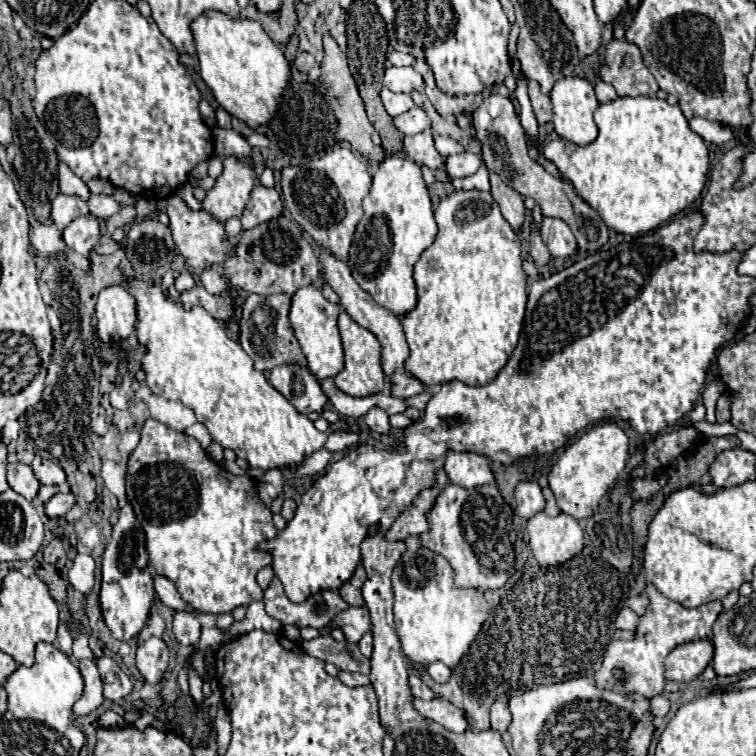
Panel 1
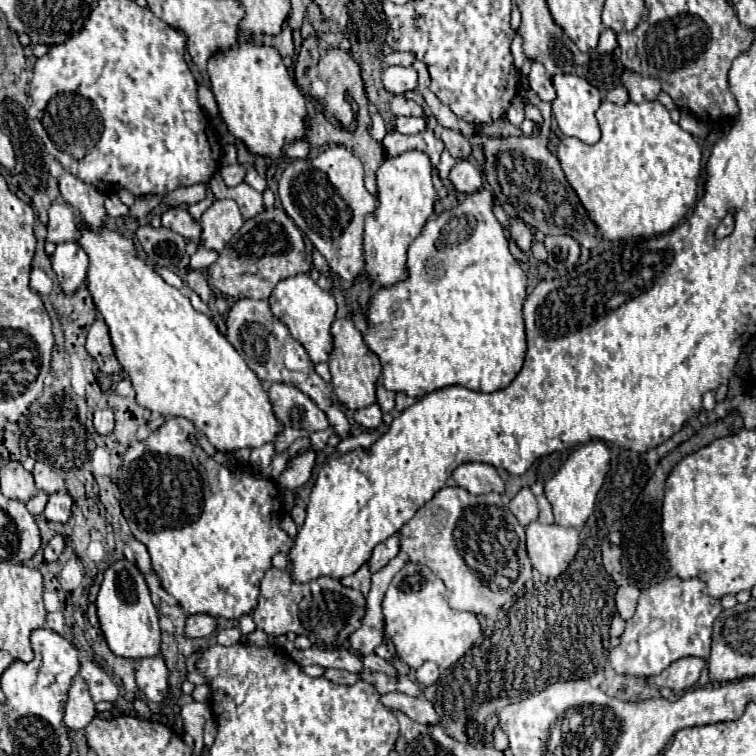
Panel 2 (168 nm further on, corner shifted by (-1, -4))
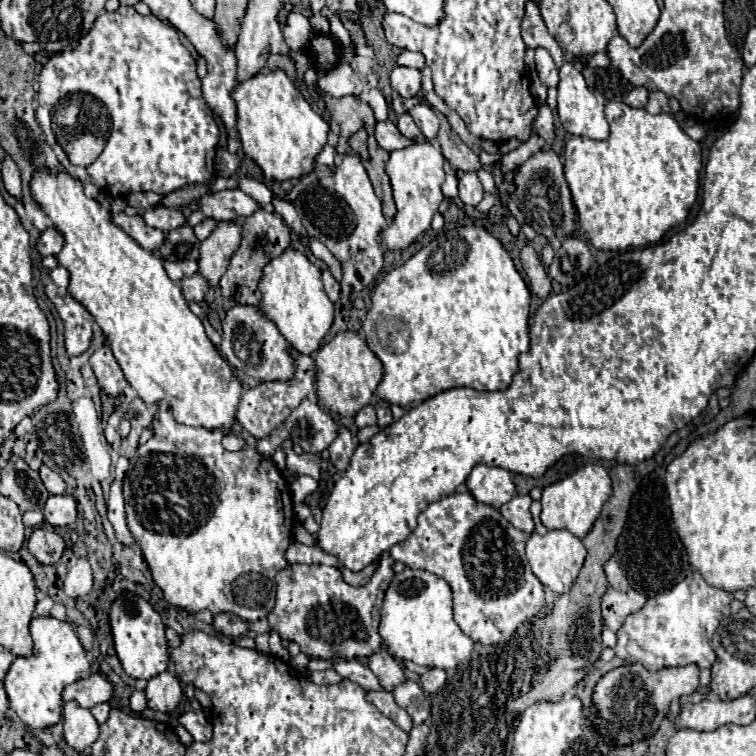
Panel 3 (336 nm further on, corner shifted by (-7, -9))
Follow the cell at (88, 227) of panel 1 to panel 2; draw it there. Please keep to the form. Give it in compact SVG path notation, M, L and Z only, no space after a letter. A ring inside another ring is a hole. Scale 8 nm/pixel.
M79 241L59 243L55 253L51 255L51 263L53 263L53 271L57 273L57 279L61 283L61 289L65 293L73 293L87 277L89 257L81 249Z

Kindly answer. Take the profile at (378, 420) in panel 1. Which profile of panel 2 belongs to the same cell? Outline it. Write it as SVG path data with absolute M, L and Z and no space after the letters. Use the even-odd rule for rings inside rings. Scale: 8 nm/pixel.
M373 403L369 407L363 407L363 409L355 411L355 421L359 425L363 425L365 429L377 429L383 423L383 411L377 403Z

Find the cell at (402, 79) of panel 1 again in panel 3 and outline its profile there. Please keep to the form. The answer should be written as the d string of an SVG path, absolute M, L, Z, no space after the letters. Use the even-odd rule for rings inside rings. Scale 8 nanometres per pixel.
M395 66L391 70L391 86L405 98L413 98L421 90L421 72L417 68Z

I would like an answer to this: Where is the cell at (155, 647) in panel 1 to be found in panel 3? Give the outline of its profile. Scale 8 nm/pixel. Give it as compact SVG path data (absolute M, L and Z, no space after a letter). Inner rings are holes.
M161 672L149 680L145 688L145 696L147 696L147 706L151 710L171 712L181 702L183 690L175 676L171 676L169 672Z

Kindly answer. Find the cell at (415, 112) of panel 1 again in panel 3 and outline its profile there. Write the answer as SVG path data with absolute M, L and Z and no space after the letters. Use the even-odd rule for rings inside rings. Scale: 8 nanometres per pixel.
M401 114L401 116L399 116L397 128L399 128L399 132L401 132L405 138L411 138L411 140L415 140L415 138L421 136L419 126L413 122L413 118L411 118L409 114Z

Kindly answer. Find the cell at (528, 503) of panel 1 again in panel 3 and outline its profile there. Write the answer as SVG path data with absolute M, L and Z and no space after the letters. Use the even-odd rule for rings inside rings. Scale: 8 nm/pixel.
M513 496L509 502L505 502L499 512L511 522L515 524L515 528L527 532L531 536L533 532L533 518L531 518L531 512L529 512L529 506L531 506L531 496Z

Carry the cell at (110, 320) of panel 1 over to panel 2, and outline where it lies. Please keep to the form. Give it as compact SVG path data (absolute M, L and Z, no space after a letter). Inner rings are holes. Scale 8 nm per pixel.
M95 319L95 323L89 329L87 335L87 351L91 357L95 357L95 361L99 363L99 369L107 375L117 373L121 369L117 357L115 357L115 349L111 343L111 335L109 335L109 327L105 325L103 319Z

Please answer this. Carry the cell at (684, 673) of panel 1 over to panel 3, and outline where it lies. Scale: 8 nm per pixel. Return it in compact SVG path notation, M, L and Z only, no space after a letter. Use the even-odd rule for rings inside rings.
M623 664L605 672L593 688L591 702L587 708L587 718L591 728L605 740L607 746L631 746L631 742L653 738L661 720L669 712L669 704L681 696L693 694L699 686L699 668L695 664L661 668L657 672L647 670L643 664Z

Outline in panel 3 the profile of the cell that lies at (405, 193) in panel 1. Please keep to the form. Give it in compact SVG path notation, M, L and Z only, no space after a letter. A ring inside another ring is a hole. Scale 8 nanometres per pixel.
M417 140L409 144L407 148L393 150L391 158L387 162L387 174L391 178L391 188L397 204L397 216L381 232L383 244L387 250L401 250L407 248L417 236L421 236L425 230L429 230L433 216L439 212L439 204L443 200L441 184L445 180L443 172L443 154L437 146L433 146L427 140Z

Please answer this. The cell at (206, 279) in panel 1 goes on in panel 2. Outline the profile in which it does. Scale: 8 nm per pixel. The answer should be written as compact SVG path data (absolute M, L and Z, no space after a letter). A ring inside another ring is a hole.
M189 271L187 273L187 285L207 303L209 297L211 297L211 287L209 287L209 281L207 277L203 275L203 271Z

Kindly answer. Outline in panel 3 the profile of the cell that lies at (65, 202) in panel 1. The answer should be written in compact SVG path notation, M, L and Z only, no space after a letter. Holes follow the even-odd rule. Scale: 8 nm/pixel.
M47 228L39 240L37 240L37 252L41 256L57 256L59 248L63 248L63 236L59 236L59 232L55 232L55 228Z

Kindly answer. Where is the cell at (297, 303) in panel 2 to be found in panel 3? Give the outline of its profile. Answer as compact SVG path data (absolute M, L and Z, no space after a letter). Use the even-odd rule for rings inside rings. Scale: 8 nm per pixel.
M287 248L281 256L273 258L263 268L259 292L261 310L271 322L275 322L279 332L287 338L293 348L303 354L313 354L321 348L323 336L333 324L333 302L325 294L321 270L313 262L309 262L309 258L301 250Z

